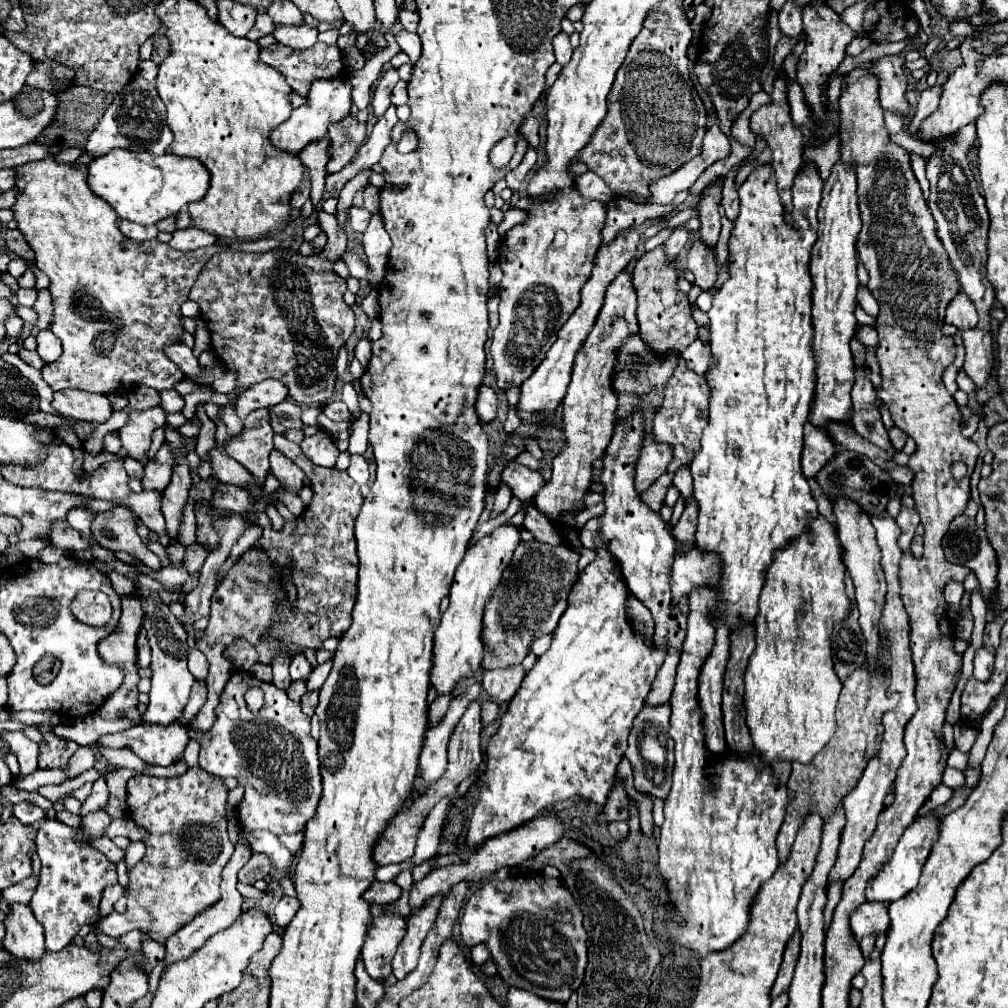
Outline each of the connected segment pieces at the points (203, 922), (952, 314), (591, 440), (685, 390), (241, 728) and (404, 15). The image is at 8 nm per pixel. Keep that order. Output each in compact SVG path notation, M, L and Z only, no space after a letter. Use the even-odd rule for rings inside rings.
M237 844L235 852L231 856L231 862L223 868L223 882L221 882L221 900L215 902L215 906L209 906L207 910L203 910L203 914L197 914L187 926L183 926L183 930L179 930L179 934L173 934L171 938L167 938L167 954L165 954L165 964L163 970L167 970L167 966L191 956L195 950L199 950L199 946L203 946L203 942L207 942L207 938L211 938L213 934L217 934L219 930L225 930L227 926L231 926L239 914L241 914L241 904L243 904L243 896L237 890L237 872L247 864L247 858L251 858L251 852L247 846Z
M963 290L957 292L957 296L949 302L947 314L945 314L945 322L953 324L953 326L957 326L961 330L977 326L975 304L971 302L971 298L967 298L967 294Z
M621 272L607 288L605 304L599 312L599 318L575 358L573 378L563 398L563 432L567 440L565 440L563 450L553 460L551 480L535 496L537 510L555 522L561 522L559 512L563 510L585 508L583 494L591 484L591 464L595 458L603 454L603 450L611 442L613 424L615 424L615 408L617 408L617 398L611 390L613 358L615 358L615 350L623 344L623 340L631 332L639 330L635 308L637 308L637 300L635 300L631 278L625 272Z
M681 360L675 368L671 380L665 386L665 400L661 408L655 414L653 422L653 434L657 442L667 442L673 446L673 460L669 464L669 470L677 470L681 464L689 464L695 452L699 450L699 440L703 434L703 428L707 426L707 414L709 414L709 386L707 380L693 370L685 368L685 362Z
M233 672L223 694L221 702L217 706L217 720L213 728L205 734L197 734L195 730L189 730L191 738L195 738L201 744L199 754L199 766L215 776L233 776L237 778L239 786L243 786L245 796L239 804L239 824L245 830L269 830L277 836L281 834L295 834L303 832L305 824L315 816L319 798L321 798L321 774L319 774L319 758L317 758L317 740L311 738L311 718L303 714L301 704L291 700L285 690L277 688L273 682L261 682L249 672ZM259 686L265 692L265 706L253 714L247 710L243 694L247 688Z
M405 8L399 12L399 22L409 32L417 32L417 28L419 28L419 16L417 16L417 12L409 12Z

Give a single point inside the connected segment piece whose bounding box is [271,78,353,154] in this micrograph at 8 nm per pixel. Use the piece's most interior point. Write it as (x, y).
(329, 101)

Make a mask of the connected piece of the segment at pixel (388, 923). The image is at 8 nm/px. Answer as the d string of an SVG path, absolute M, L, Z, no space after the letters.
M385 914L373 918L371 930L367 934L361 958L365 964L367 974L383 982L387 976L391 976L391 960L395 956L395 950L405 934L405 920Z

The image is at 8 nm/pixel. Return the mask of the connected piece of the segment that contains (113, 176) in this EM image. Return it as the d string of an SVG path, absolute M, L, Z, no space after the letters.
M111 150L89 164L89 188L109 202L119 218L137 224L157 224L167 216L179 214L187 204L199 202L211 184L211 174L195 158L175 154L151 156L135 154L129 150Z

